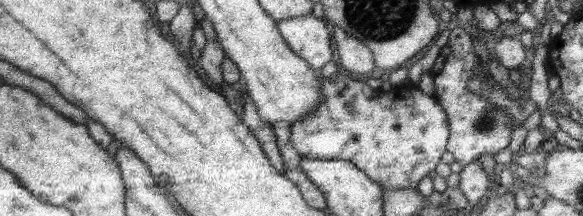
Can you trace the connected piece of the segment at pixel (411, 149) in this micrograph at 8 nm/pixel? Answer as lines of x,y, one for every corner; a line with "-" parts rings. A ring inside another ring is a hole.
338,70
335,74
332,74
329,78
322,78
321,80
321,91
324,96
324,101
316,108
314,113
310,113
308,117
291,123
290,129
290,146
296,150
296,154
302,157
310,157
311,159
322,159
322,160
347,160
352,164
357,165
359,169
362,169
366,176
370,177
370,180
377,181
382,187
387,189
416,189
418,180
428,174
440,160
440,156
444,150
446,150
446,138
448,138
448,126
446,126
446,116
444,116
445,110
438,106
439,102
432,100
430,96
425,96
423,92
417,90
415,86
407,86
404,90
402,87
392,87
390,92
380,92
380,90
372,90
368,88
366,84
362,82
356,82
356,80
350,80
350,78
344,78

